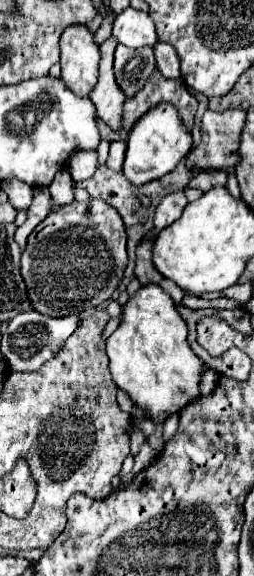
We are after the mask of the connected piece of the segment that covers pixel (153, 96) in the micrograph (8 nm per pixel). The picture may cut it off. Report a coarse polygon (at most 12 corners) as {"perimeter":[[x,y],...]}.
{"perimeter":[[158,71],[124,101],[122,129],[96,117],[100,137],[124,141],[144,113],[160,103],[178,109],[188,129],[198,99],[182,79]]}

